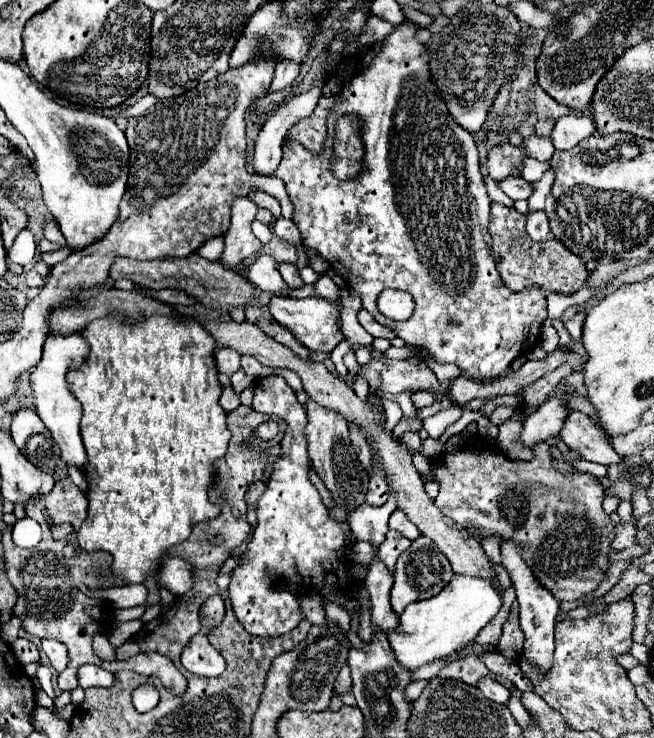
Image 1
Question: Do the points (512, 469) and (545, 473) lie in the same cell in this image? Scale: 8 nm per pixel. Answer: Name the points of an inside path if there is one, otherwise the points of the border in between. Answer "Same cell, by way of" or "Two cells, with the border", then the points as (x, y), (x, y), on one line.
Same cell, by way of (529, 477)

